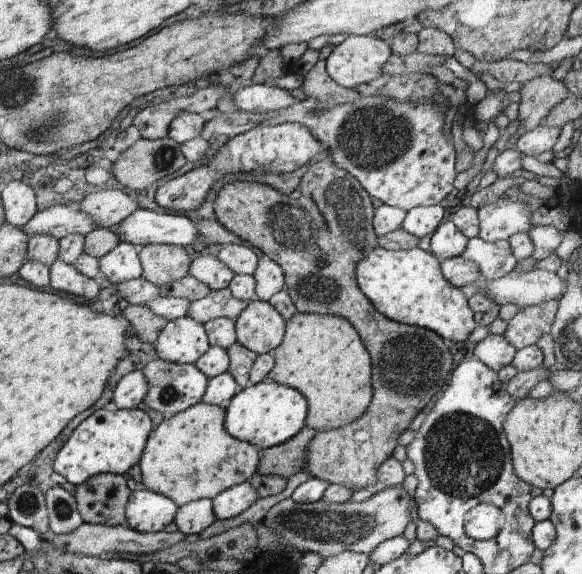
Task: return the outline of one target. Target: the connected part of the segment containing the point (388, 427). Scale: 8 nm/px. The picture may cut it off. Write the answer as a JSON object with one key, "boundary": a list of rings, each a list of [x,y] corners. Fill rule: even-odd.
{"boundary":[[[328,154],[320,161],[309,164],[307,171],[301,177],[299,190],[301,195],[298,199],[292,200],[288,196],[277,192],[277,190],[271,187],[260,185],[257,183],[243,183],[234,182],[230,184],[225,184],[217,192],[216,198],[214,199],[214,211],[216,218],[223,224],[225,229],[228,229],[231,233],[234,233],[237,237],[240,237],[245,243],[251,245],[258,252],[259,255],[265,255],[271,261],[277,262],[283,270],[285,278],[285,290],[289,294],[291,301],[295,309],[299,312],[306,314],[327,314],[332,316],[339,316],[344,320],[347,320],[353,329],[357,332],[360,337],[365,351],[369,353],[371,357],[371,386],[372,386],[372,399],[369,406],[363,411],[360,417],[357,417],[351,424],[345,425],[344,427],[339,427],[336,429],[331,429],[328,431],[317,432],[313,435],[311,441],[307,443],[307,451],[305,451],[305,467],[303,470],[311,475],[311,478],[323,479],[329,484],[341,485],[342,487],[347,487],[351,491],[355,492],[359,489],[369,488],[369,485],[375,486],[378,484],[377,467],[384,463],[389,457],[392,457],[393,449],[397,446],[397,439],[399,435],[408,429],[411,424],[413,417],[417,415],[417,411],[421,410],[437,393],[442,393],[445,388],[444,382],[447,373],[451,372],[451,362],[452,357],[449,353],[449,349],[443,343],[443,339],[433,333],[433,331],[425,330],[416,326],[411,326],[408,324],[401,325],[399,322],[395,322],[391,319],[387,319],[382,313],[379,313],[371,302],[361,293],[361,290],[357,287],[354,278],[354,265],[355,262],[361,257],[366,256],[364,254],[370,253],[371,249],[377,245],[377,237],[372,230],[372,217],[374,214],[374,209],[371,206],[371,196],[360,186],[360,183],[351,175],[348,174],[343,168],[340,168],[337,164],[332,162],[332,157]]]}

